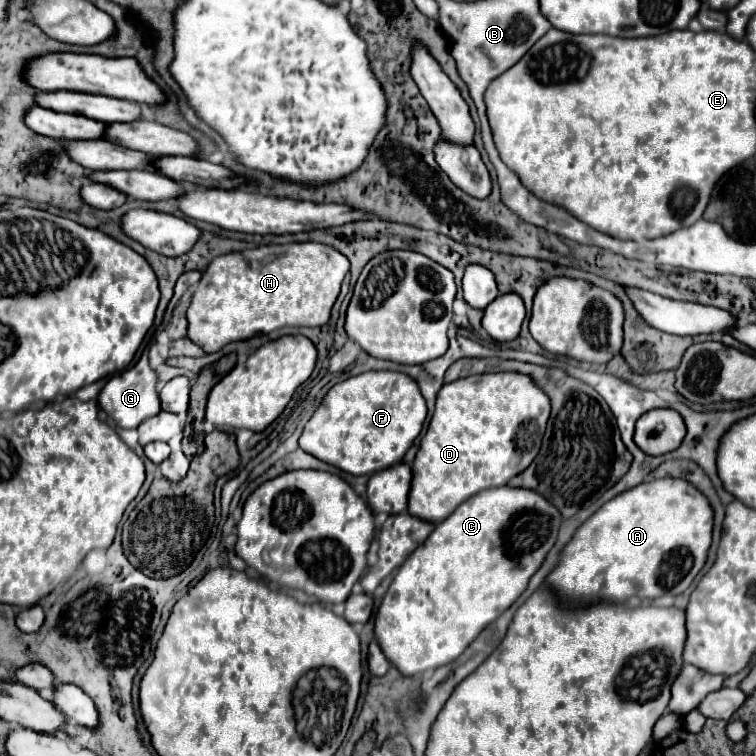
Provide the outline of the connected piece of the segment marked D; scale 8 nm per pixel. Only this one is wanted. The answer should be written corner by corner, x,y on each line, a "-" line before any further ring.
496,372
496,374
478,374
478,376
470,376
470,378
462,378
450,384
444,384
442,390
438,392
436,398
436,410
432,414
430,426
420,442
420,448
416,452
416,458
412,462
412,486
410,486
410,496
408,496
408,512
414,514
416,518
422,518
426,522
442,522
444,518
450,516
450,512
456,510
456,506
460,506
464,500
468,500
470,496
488,490
488,488
498,488
498,486
506,486
506,482
510,478
514,478
516,474
520,474
522,470
526,470
526,466
530,466
530,462
536,458
538,450
540,450
540,442
544,436
544,428
550,416
550,400
546,398
546,394
534,384
534,380
526,374
518,374
518,372

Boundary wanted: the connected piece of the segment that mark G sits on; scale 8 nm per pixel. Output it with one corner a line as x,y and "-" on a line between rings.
142,354
142,358
132,368
112,376
102,388
98,402
122,428
138,428
146,418
156,416
162,408
160,408
160,398
156,392
156,372
148,366
148,356

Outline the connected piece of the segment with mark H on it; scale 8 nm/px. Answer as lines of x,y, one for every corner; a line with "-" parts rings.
316,242
258,246
218,256
202,274
188,308
188,338
212,354
228,342
284,326
324,326
348,270
350,260
342,252

